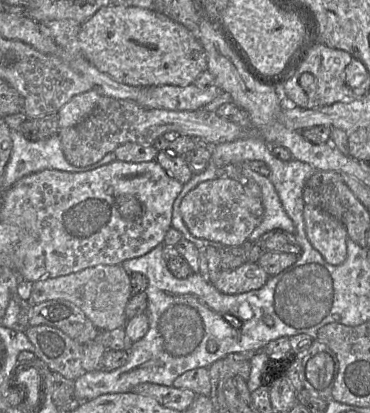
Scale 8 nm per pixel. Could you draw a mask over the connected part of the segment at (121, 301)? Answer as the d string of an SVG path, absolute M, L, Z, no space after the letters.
M98 265L65 276L46 278L34 282L30 305L49 300L66 300L80 308L99 331L123 328L127 323L125 308L133 295L130 274L122 265Z

